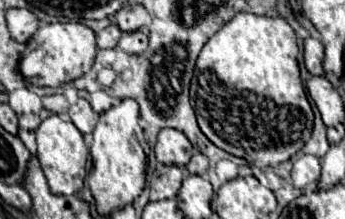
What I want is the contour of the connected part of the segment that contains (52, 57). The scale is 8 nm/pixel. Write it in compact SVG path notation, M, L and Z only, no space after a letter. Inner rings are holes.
M46 23L40 25L38 31L26 43L18 69L26 85L58 87L62 83L70 83L82 77L84 73L88 73L94 63L96 51L98 51L96 35L90 27L82 23Z

